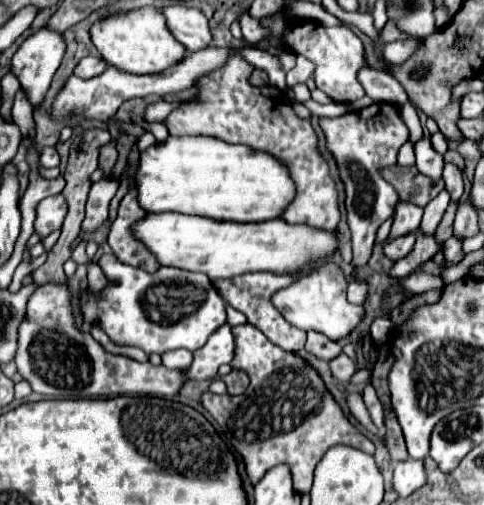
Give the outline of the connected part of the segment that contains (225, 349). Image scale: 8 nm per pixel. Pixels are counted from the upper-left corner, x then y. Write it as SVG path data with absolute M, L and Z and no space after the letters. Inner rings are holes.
M44 284L40 286L32 298L28 300L26 320L20 326L20 346L16 352L16 366L24 380L30 382L32 390L52 398L96 398L96 396L124 396L124 394L150 394L150 396L164 396L176 398L182 386L190 380L214 380L218 376L218 368L222 364L230 364L234 358L234 338L230 332L230 324L224 324L216 334L208 340L208 344L194 352L194 362L184 370L170 370L164 364L154 366L150 362L136 362L126 356L114 356L100 346L90 332L82 332L74 320L72 308L72 294L68 284Z

